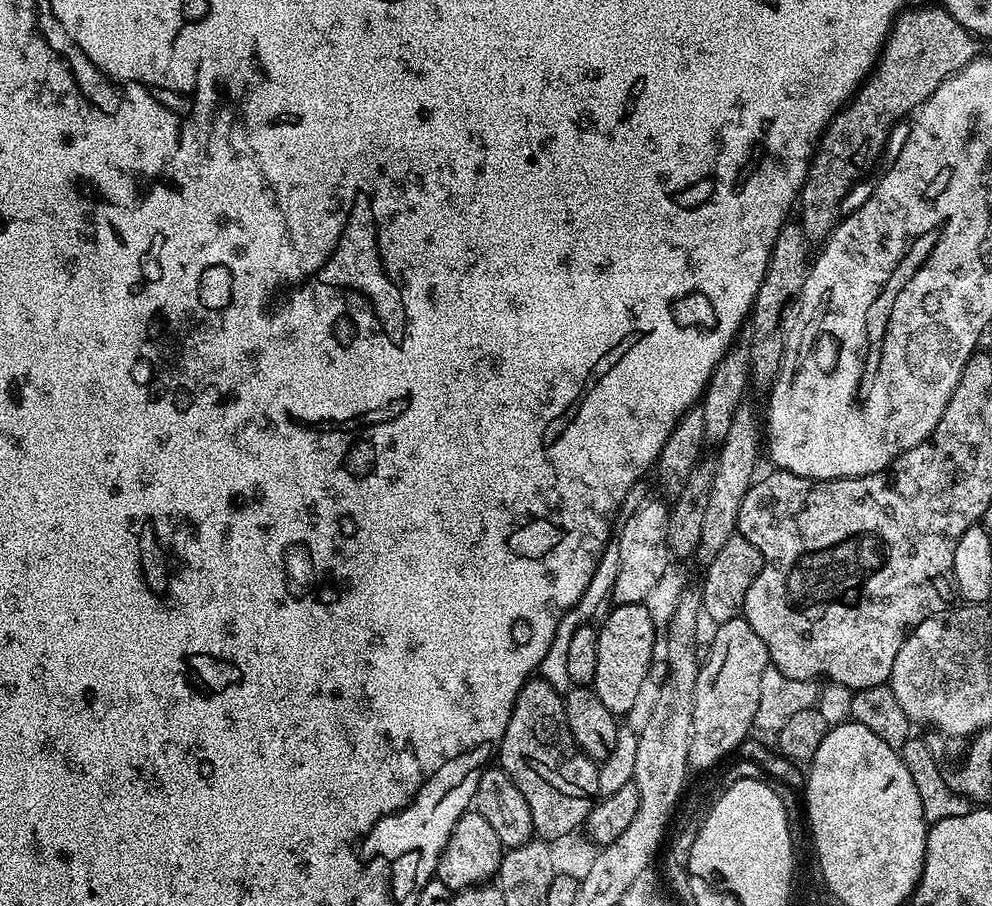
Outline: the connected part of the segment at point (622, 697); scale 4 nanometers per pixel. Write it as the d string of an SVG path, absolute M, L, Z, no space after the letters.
M647 603L642 604L616 604L613 612L604 620L604 625L599 625L598 631L598 670L594 674L591 687L596 689L598 699L606 705L617 718L624 715L640 700L640 691L644 688L644 679L648 676L648 667L652 664L652 647L657 647L658 632L656 624L652 621L652 612Z

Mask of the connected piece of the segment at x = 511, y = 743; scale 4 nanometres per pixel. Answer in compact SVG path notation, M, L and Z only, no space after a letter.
M539 678L529 679L520 687L510 722L498 745L498 764L522 790L530 806L532 830L548 842L560 842L588 819L593 804L600 796L598 764L574 742L566 722L561 693Z

